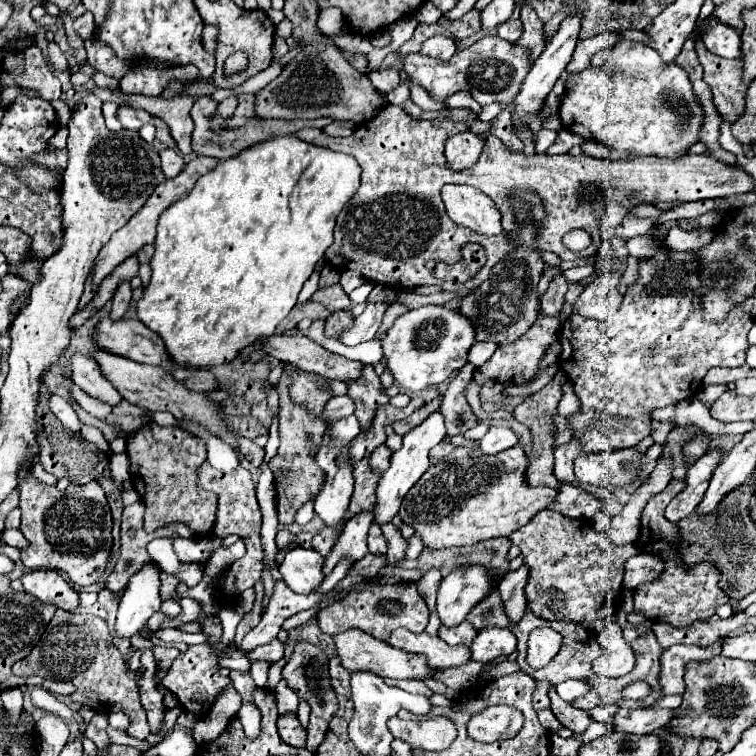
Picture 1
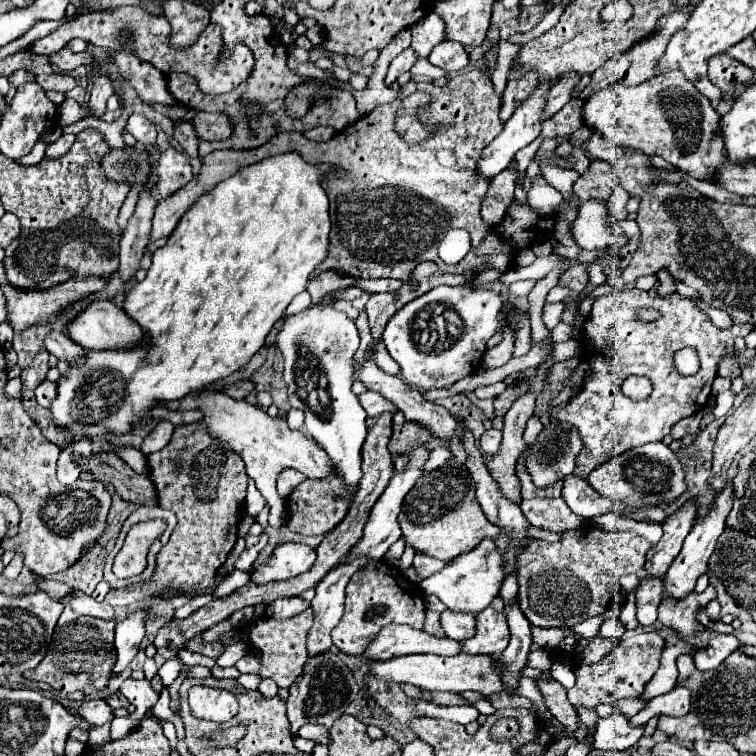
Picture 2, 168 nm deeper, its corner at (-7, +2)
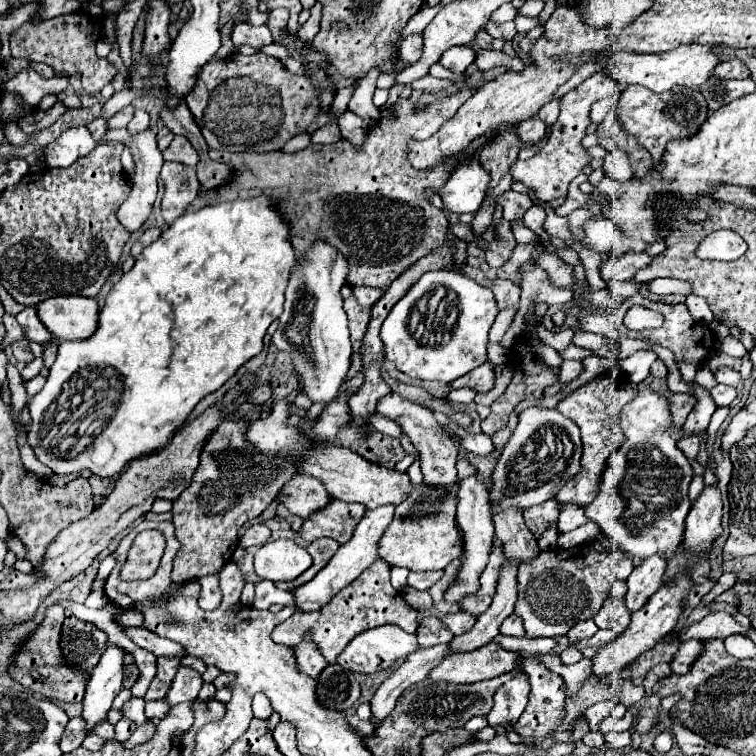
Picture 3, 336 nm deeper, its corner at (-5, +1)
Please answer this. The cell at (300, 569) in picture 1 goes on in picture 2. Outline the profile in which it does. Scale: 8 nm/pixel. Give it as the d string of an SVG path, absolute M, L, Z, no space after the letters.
M281 544L273 550L273 556L267 558L253 574L255 584L267 584L275 580L289 580L297 574L307 572L315 562L315 550L307 544Z

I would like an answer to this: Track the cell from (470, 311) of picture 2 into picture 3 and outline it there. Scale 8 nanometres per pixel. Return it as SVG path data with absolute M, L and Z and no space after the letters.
M433 269L423 273L411 289L393 305L389 311L383 327L381 327L381 341L387 361L391 361L401 373L415 377L415 379L427 379L427 381L443 381L451 383L457 377L473 371L475 367L483 365L487 361L487 333L495 321L495 315L499 313L493 291L489 287L483 287L469 279L467 275L451 269Z

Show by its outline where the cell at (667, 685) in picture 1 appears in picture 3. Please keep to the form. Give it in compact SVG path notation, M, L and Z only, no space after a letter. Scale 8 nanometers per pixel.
M623 731L623 733L607 733L605 741L613 747L613 749L625 749L631 743L631 733Z

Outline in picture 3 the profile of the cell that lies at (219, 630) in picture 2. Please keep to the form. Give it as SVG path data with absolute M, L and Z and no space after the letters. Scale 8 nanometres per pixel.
M179 667L179 673L175 675L171 691L167 695L167 703L173 707L173 705L179 705L183 701L197 699L201 685L203 685L203 681L201 681L201 675L197 671L193 671L189 667Z

